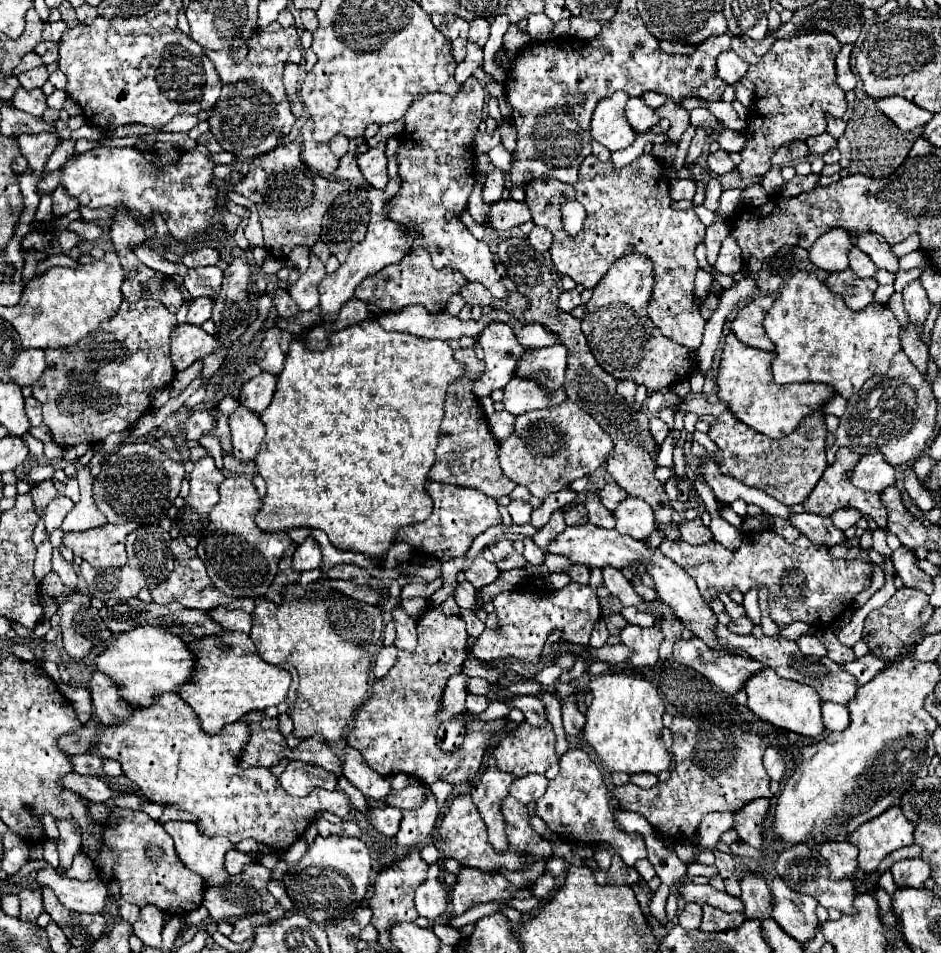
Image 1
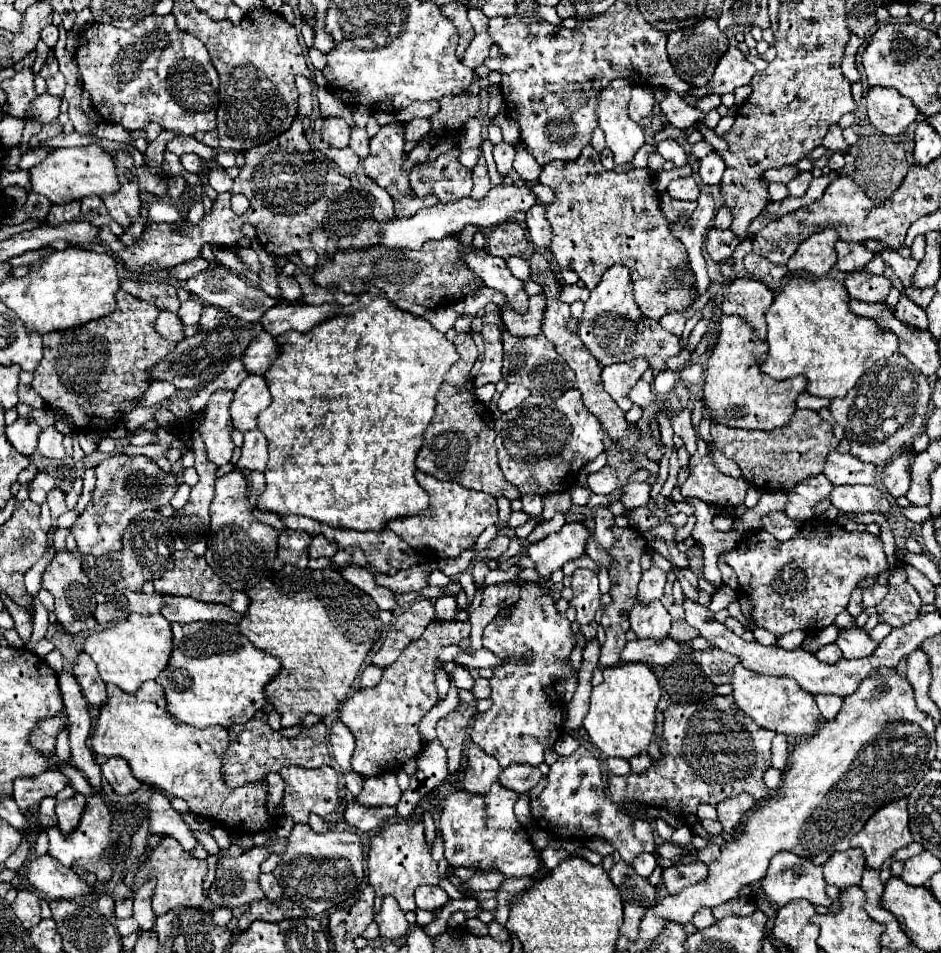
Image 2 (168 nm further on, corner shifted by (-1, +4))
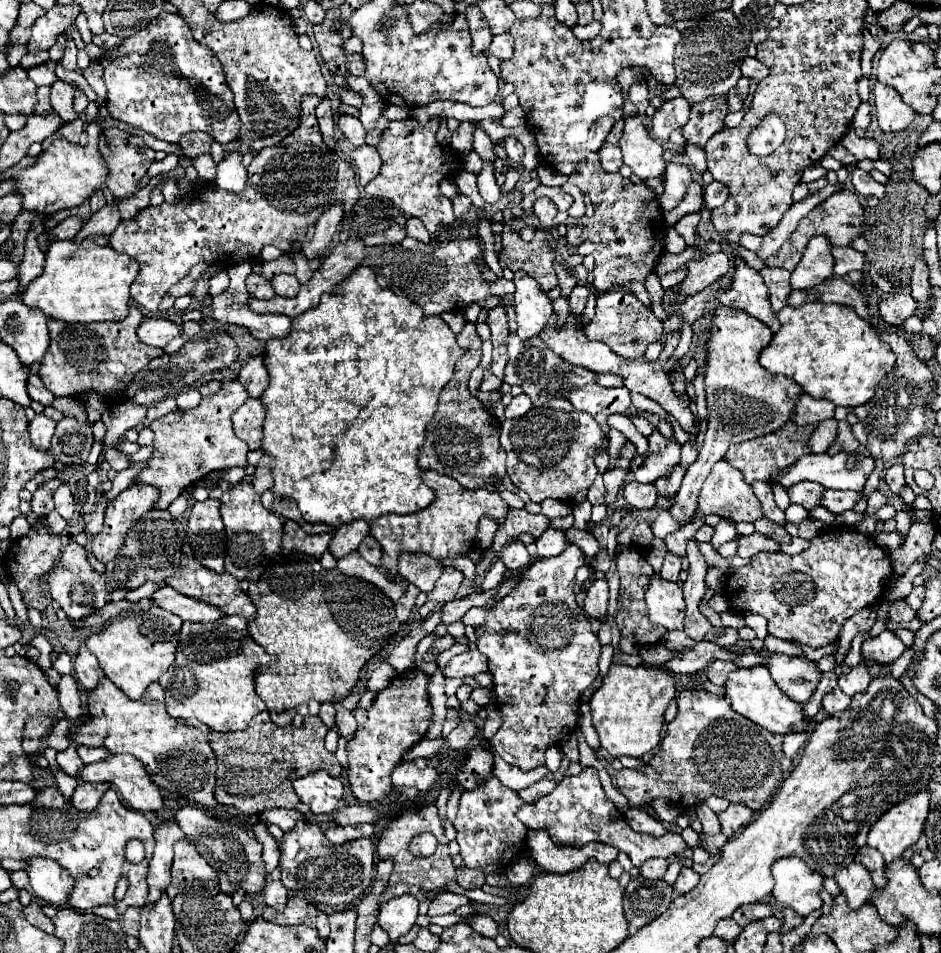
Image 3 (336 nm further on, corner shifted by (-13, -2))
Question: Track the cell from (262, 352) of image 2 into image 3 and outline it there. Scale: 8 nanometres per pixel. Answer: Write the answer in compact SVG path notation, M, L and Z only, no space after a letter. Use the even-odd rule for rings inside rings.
M255 355L245 363L245 367L239 373L239 381L247 389L249 397L263 395L263 389L267 389L267 385L269 385L269 373L265 367L263 355Z

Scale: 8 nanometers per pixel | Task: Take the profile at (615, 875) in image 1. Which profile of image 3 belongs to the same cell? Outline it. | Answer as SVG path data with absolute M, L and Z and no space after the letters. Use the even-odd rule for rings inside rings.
M641 875L633 877L625 887L623 909L629 921L629 935L635 935L641 927L663 915L673 901L673 887L663 879L649 881Z

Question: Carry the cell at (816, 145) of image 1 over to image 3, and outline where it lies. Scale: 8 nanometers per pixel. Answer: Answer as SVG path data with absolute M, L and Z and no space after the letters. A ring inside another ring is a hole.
M849 127L847 135L839 141L851 155L857 159L879 159L879 143L873 139L859 139L855 135L855 129Z

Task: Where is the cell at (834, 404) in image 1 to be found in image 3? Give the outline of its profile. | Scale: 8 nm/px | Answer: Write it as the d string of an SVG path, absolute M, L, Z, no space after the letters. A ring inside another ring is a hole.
M803 393L803 397L799 397L799 405L795 411L797 415L793 417L793 421L797 425L809 425L831 419L835 413L835 405L827 399L813 399L811 395Z

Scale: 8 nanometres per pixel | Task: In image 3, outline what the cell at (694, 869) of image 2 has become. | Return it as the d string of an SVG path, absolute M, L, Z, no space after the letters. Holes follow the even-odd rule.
M683 867L673 887L675 887L677 893L687 893L687 891L691 891L693 887L697 887L699 881L701 881L701 875L699 875L699 873L695 873L691 867Z

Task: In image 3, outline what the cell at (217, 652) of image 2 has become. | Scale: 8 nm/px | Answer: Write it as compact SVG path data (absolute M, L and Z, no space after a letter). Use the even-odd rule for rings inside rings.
M227 615L207 625L183 623L175 663L163 677L159 677L159 683L165 689L167 713L171 713L171 717L181 717L181 719L199 719L205 725L209 725L213 731L245 731L249 721L257 713L267 709L255 691L255 669L275 659L277 655L269 655L263 647L259 647L251 639L247 621L239 615Z

